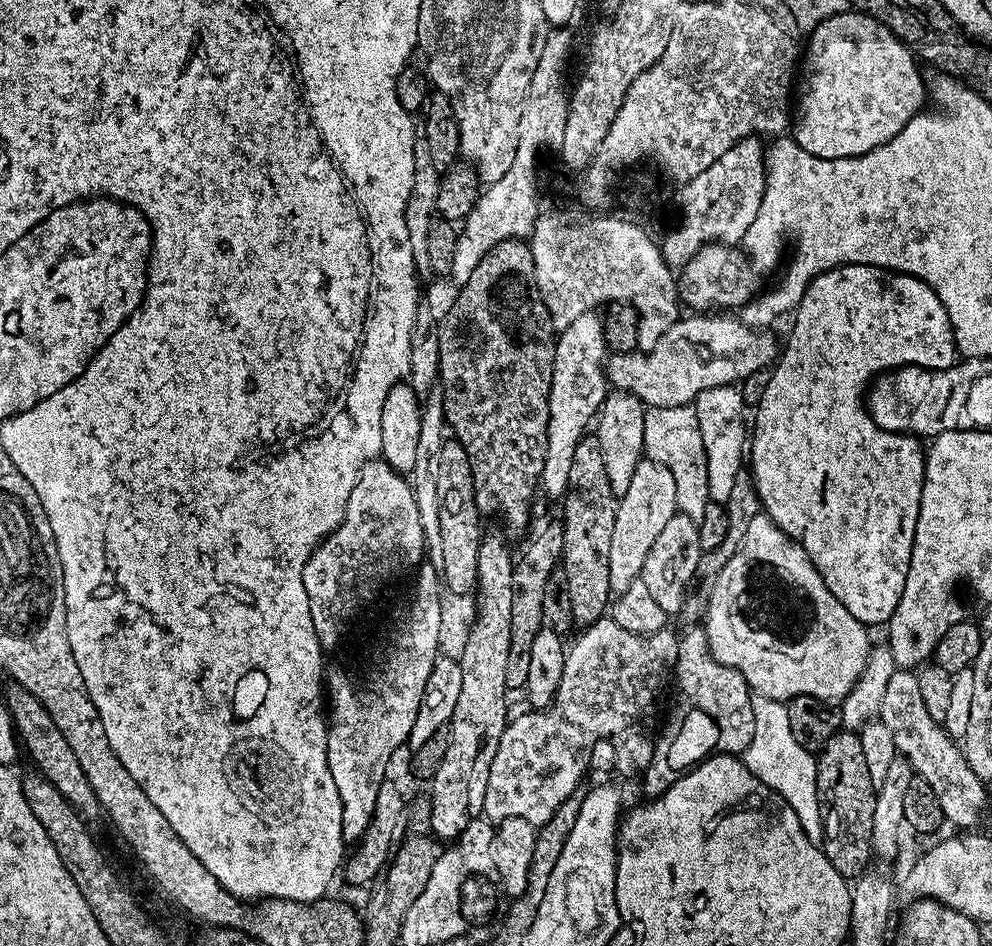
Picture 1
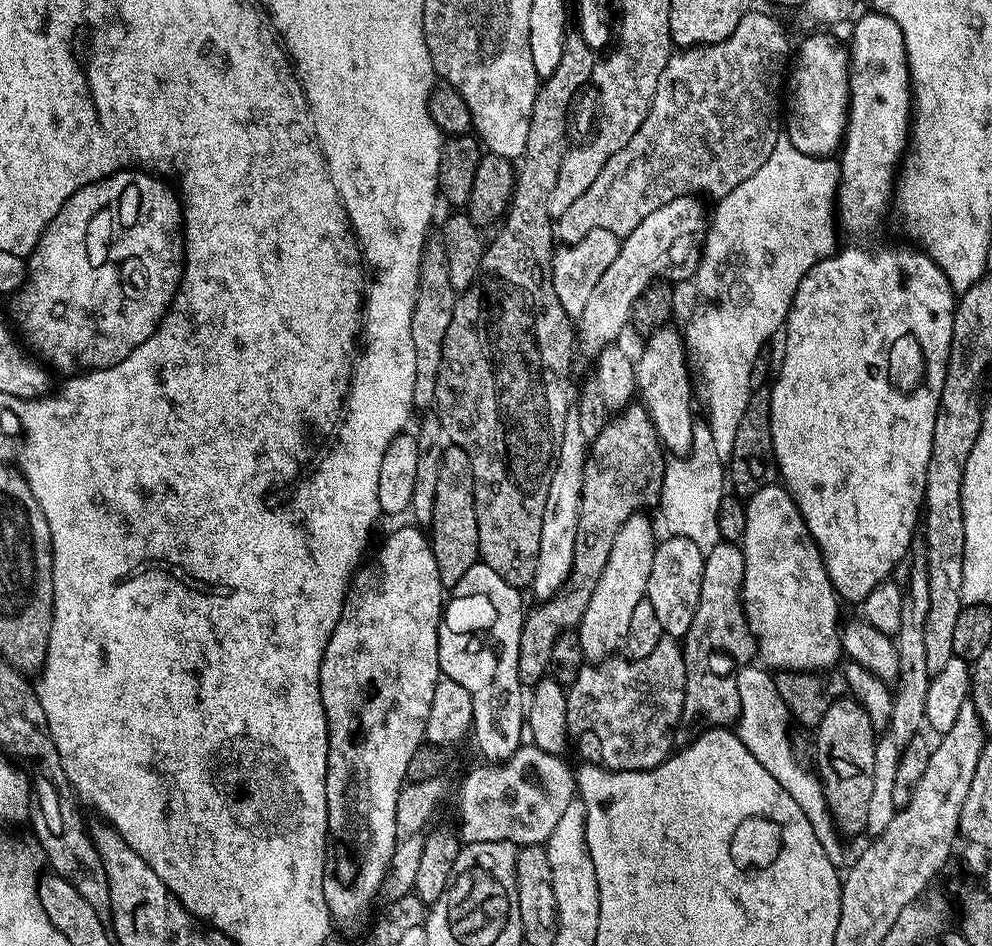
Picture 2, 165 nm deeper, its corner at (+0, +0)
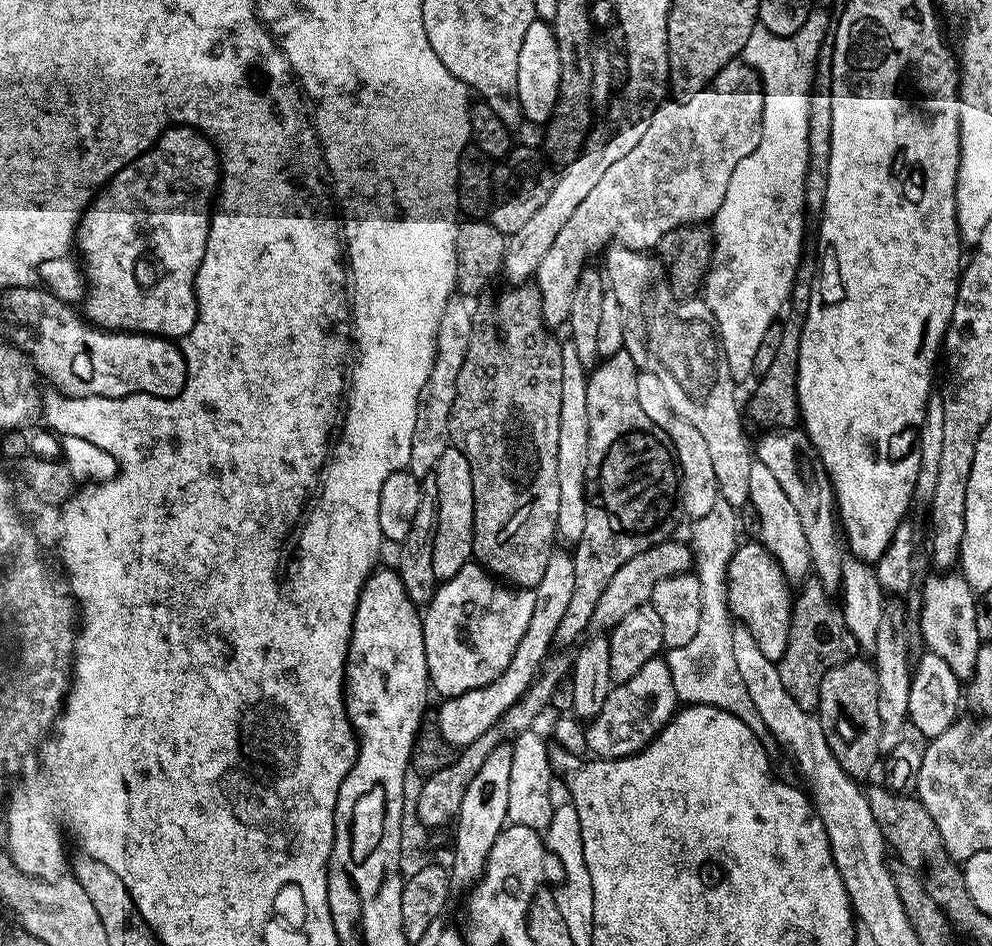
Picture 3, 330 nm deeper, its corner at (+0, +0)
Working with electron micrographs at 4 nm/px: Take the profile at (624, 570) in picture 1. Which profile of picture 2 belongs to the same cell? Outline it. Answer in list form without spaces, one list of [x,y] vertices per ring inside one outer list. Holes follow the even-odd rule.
[[[644,514],[631,516],[622,526],[622,530],[618,530],[614,546],[610,546],[606,570],[602,570],[602,578],[598,578],[598,586],[594,586],[590,606],[586,606],[586,614],[582,614],[578,625],[585,661],[607,660],[615,657],[623,649],[624,639],[630,630],[630,617],[634,614],[634,606],[638,606],[638,602],[647,597],[650,566],[654,566],[658,535],[656,536],[651,522],[646,517]]]

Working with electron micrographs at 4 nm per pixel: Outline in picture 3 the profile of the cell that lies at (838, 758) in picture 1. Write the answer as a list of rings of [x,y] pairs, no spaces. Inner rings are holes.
[[[853,658],[826,670],[820,683],[818,719],[834,758],[848,776],[863,778],[872,772],[876,759],[882,756],[880,739],[882,722],[878,719],[878,674],[871,659]]]

